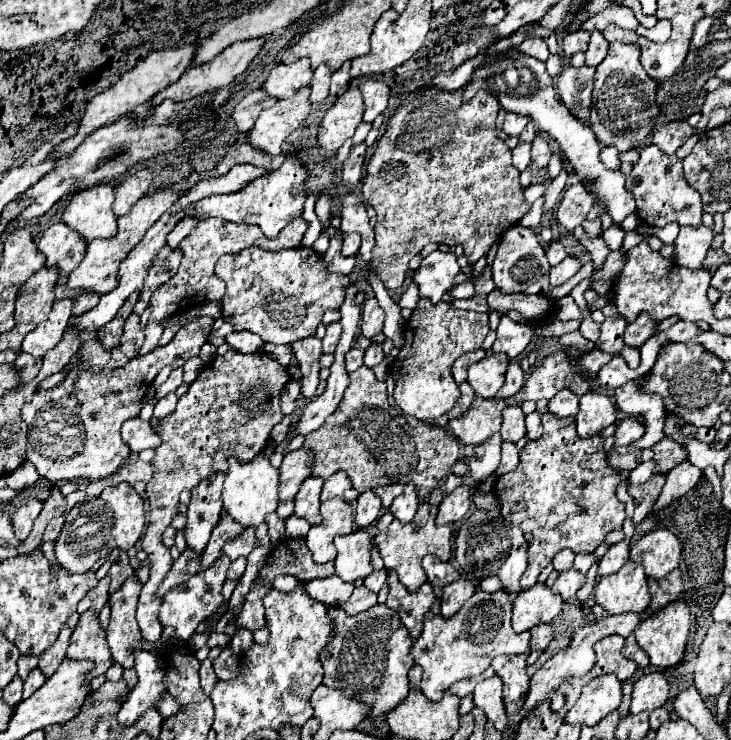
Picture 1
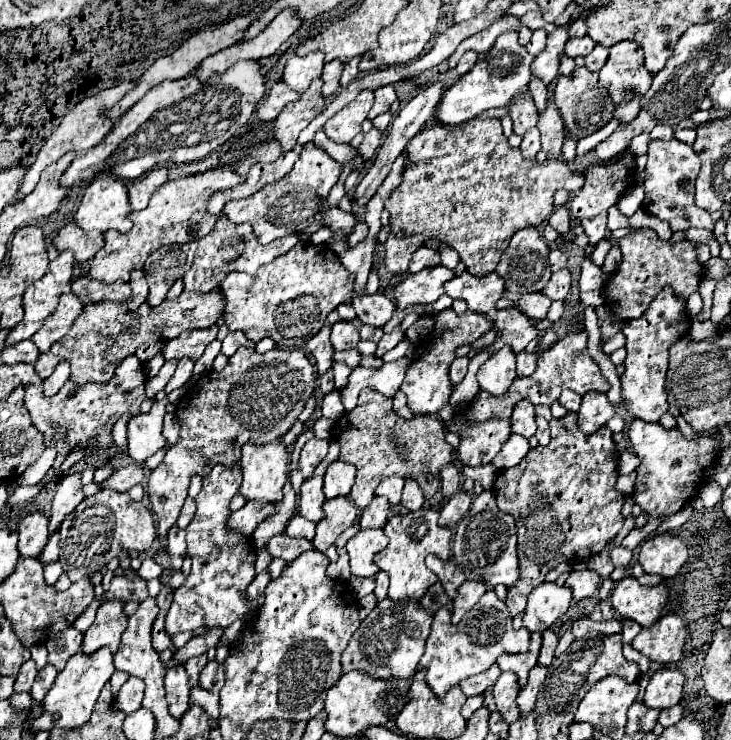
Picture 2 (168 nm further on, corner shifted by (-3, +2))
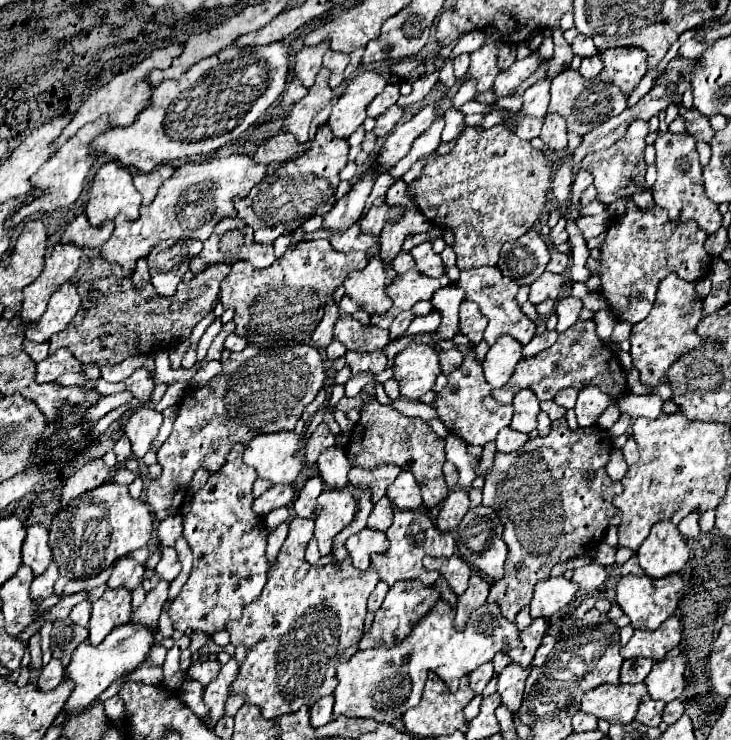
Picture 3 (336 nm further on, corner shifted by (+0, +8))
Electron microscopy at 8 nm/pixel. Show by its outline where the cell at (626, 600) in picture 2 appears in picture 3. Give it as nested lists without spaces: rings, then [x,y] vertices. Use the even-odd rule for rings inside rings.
[[[626,575],[616,585],[616,603],[630,617],[634,629],[652,631],[652,629],[660,627],[674,613],[674,609],[682,597],[682,589],[684,589],[684,581],[680,579],[680,575],[666,575],[664,579]]]

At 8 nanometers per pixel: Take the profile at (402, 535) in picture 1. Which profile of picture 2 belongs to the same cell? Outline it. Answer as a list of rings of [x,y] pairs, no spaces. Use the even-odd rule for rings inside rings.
[[[419,509],[407,515],[395,515],[385,525],[385,535],[389,537],[389,545],[385,551],[375,555],[375,563],[381,571],[385,571],[391,579],[388,598],[393,601],[405,599],[421,599],[425,591],[437,581],[437,575],[425,567],[425,557],[435,553],[439,559],[451,557],[451,531],[447,527],[437,525],[439,511],[437,509]]]

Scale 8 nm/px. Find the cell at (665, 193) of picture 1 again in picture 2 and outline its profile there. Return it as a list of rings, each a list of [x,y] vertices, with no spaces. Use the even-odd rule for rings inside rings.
[[[677,139],[671,141],[651,141],[647,151],[647,179],[645,187],[645,201],[643,209],[661,221],[667,221],[673,231],[685,231],[689,227],[701,227],[713,231],[715,221],[711,215],[699,207],[695,207],[695,179],[699,173],[699,155],[687,145]]]

